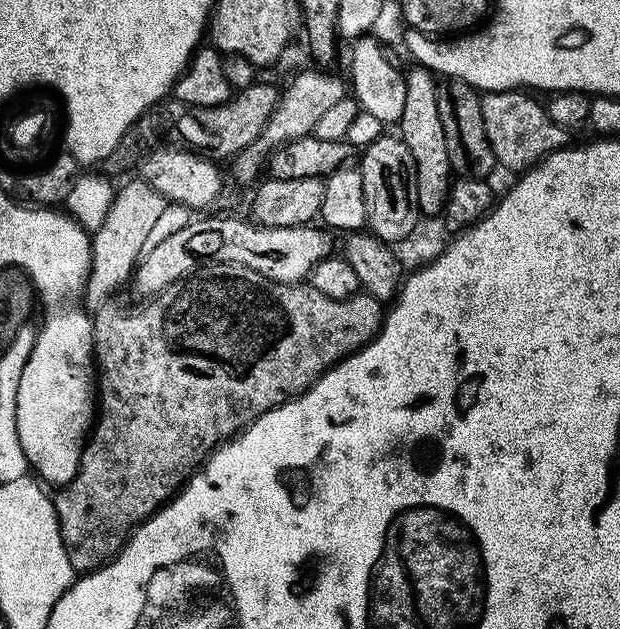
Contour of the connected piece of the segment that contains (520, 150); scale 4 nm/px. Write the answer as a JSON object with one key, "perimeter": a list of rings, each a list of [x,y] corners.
{"perimeter":[[[509,90],[507,92],[484,92],[481,95],[482,122],[486,122],[486,138],[490,138],[490,146],[496,155],[496,163],[501,169],[509,168],[515,174],[523,173],[544,159],[549,152],[556,152],[569,143],[569,133],[548,117],[547,107],[535,100],[535,95],[524,90]]]}

